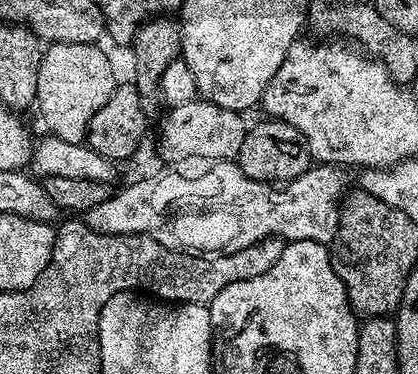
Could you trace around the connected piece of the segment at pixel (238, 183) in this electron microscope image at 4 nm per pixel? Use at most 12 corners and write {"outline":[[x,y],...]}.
{"outline":[[217,160],[141,178],[85,211],[100,234],[230,254],[337,237],[345,178],[280,185]]}

